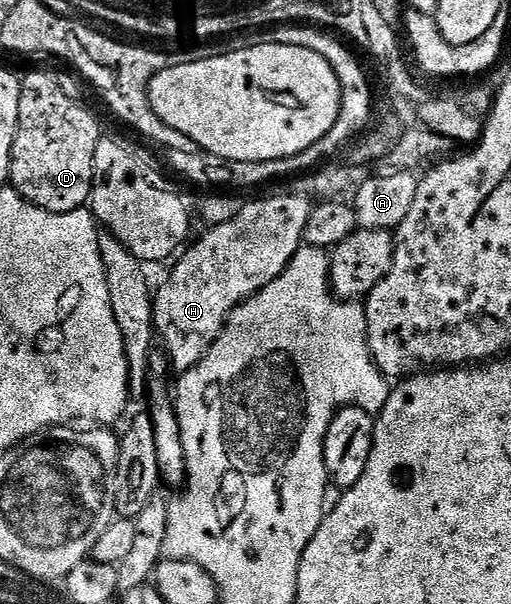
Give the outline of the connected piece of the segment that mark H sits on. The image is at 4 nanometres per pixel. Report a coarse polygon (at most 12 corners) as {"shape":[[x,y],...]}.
{"shape":[[247,201],[154,290],[172,370],[281,276],[313,205]]}

